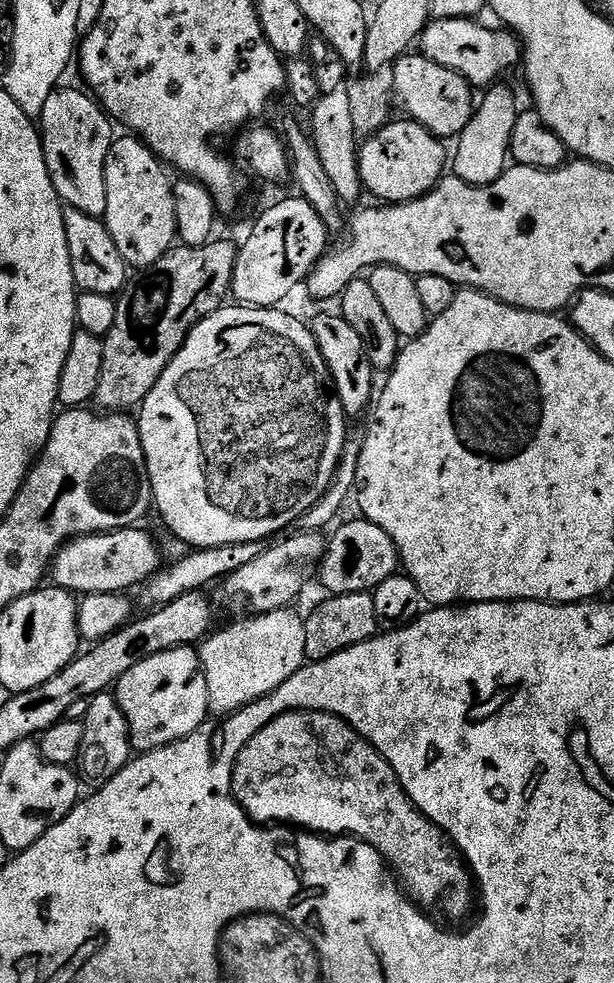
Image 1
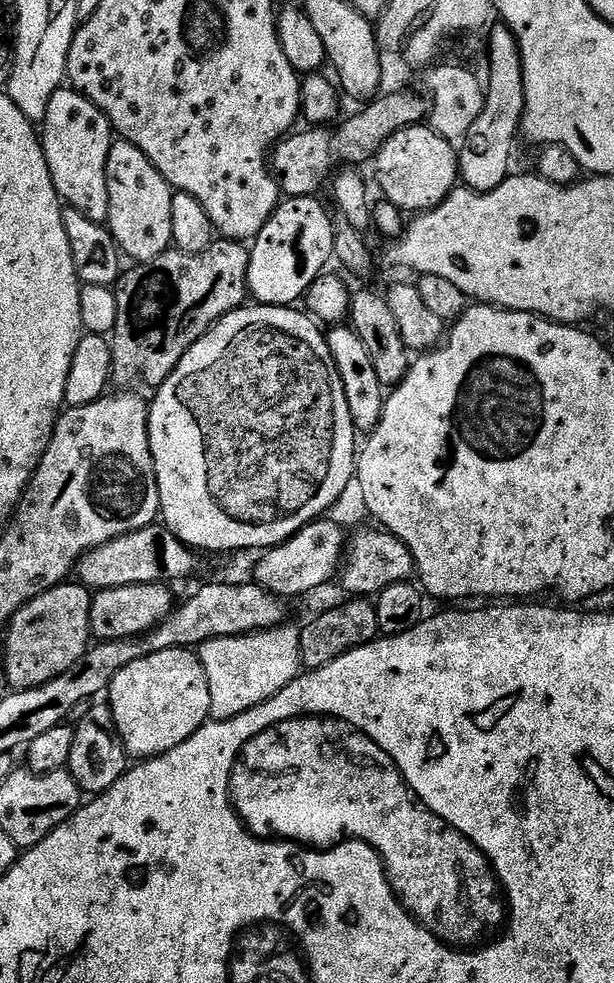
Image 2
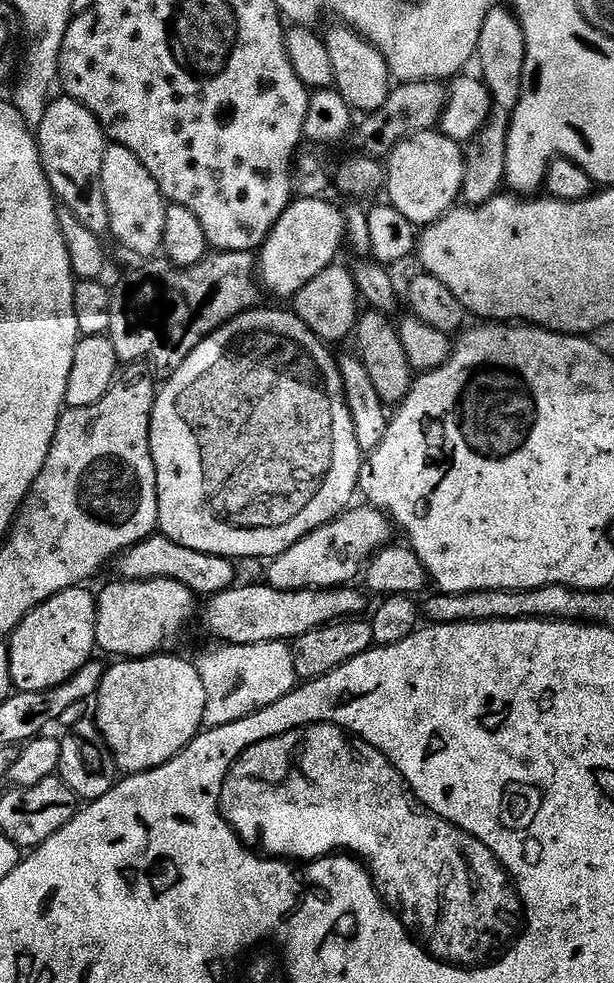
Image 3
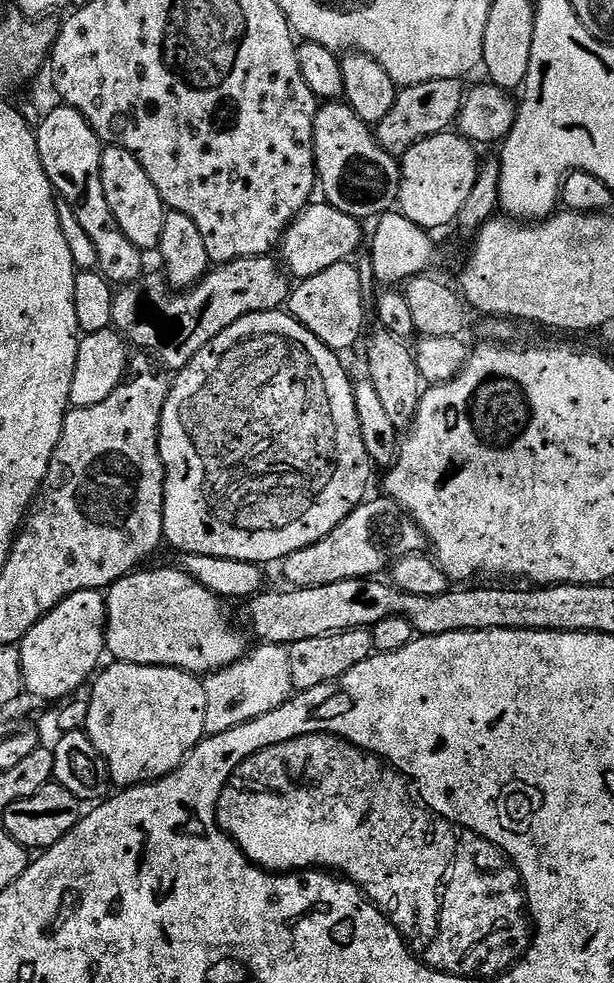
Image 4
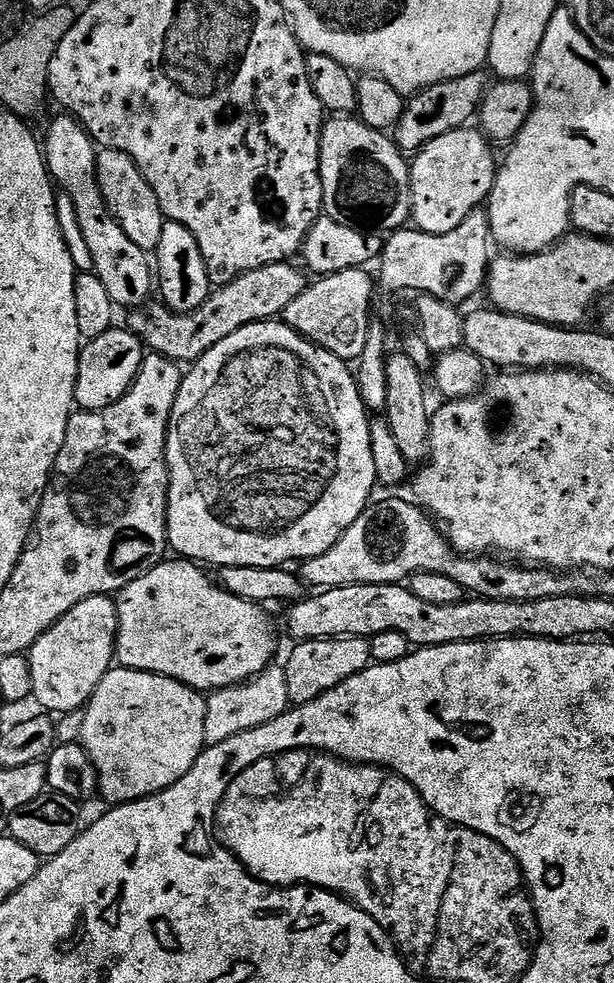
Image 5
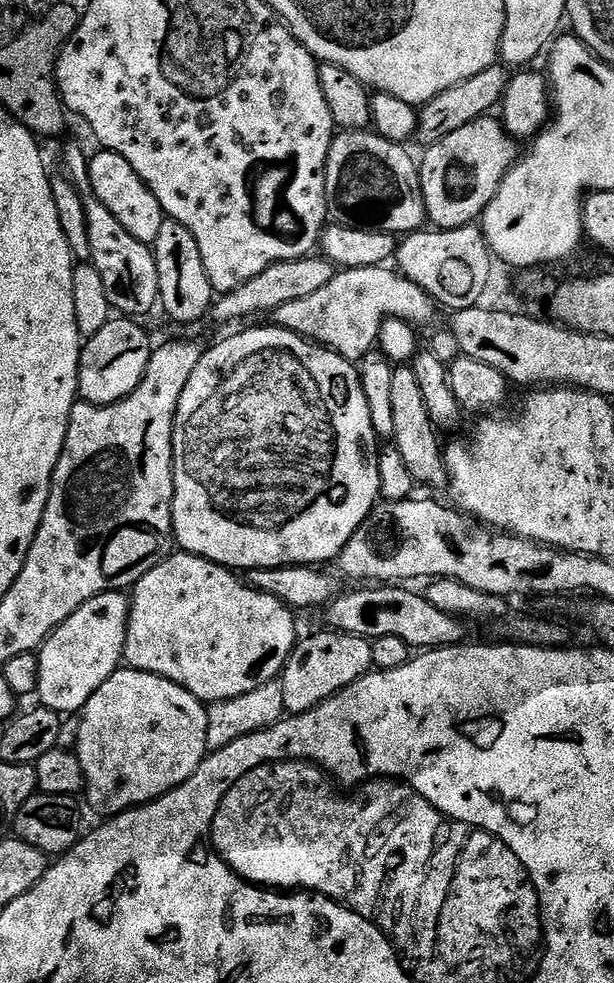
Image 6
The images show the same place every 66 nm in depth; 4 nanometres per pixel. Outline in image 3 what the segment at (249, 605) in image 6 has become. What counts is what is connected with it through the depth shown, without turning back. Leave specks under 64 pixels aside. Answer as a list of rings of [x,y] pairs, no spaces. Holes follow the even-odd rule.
[[[124,580],[120,584],[108,584],[96,596],[96,646],[102,653],[109,652],[110,655],[116,656],[112,658],[143,658],[145,656],[155,656],[163,653],[172,643],[175,642],[176,636],[180,636],[184,632],[184,627],[192,620],[192,615],[197,615],[198,597],[195,592],[191,592],[186,586],[182,586],[182,582],[174,582],[173,580]]]

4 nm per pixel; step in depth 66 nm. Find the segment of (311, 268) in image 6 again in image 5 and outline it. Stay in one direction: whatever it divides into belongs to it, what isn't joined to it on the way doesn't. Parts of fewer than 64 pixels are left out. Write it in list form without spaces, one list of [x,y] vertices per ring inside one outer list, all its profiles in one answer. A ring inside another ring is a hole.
[[[279,260],[273,264],[244,272],[230,283],[219,285],[215,290],[209,291],[206,300],[193,312],[173,312],[163,302],[155,302],[156,304],[145,302],[127,313],[126,324],[151,351],[160,352],[163,356],[168,356],[177,362],[185,362],[184,360],[195,362],[202,354],[206,354],[206,350],[218,346],[222,338],[234,334],[234,330],[242,330],[242,326],[253,324],[256,320],[275,320],[283,317],[286,306],[290,306],[290,302],[294,302],[294,298],[298,298],[298,294],[302,294],[302,290],[306,290],[310,283],[305,269],[300,268],[295,268],[288,260]]]

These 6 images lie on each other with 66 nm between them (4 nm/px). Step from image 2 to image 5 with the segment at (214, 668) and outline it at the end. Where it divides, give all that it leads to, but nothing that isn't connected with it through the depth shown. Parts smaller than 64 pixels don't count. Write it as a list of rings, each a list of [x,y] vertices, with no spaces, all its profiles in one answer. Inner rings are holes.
[[[269,666],[252,680],[244,680],[229,688],[219,688],[207,697],[207,702],[206,726],[204,727],[205,745],[226,742],[226,738],[234,738],[246,730],[266,726],[266,722],[274,722],[274,718],[288,711],[290,705],[286,690],[286,674],[283,667]]]

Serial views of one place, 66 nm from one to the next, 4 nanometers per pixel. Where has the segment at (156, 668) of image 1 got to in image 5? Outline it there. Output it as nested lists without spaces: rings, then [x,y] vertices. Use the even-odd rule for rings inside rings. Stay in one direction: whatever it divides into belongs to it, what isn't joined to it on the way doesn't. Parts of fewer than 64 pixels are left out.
[[[109,668],[84,708],[86,726],[79,739],[96,767],[99,795],[115,806],[145,800],[174,786],[206,747],[207,705],[201,693],[169,676]]]

